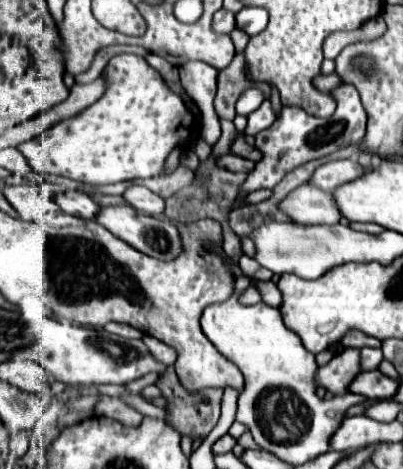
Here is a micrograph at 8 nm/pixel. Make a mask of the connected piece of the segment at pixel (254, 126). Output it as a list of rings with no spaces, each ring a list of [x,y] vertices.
[[[263,101],[259,109],[255,109],[249,117],[247,117],[247,127],[245,127],[245,135],[255,137],[257,133],[261,133],[263,129],[271,127],[275,121],[275,113],[271,109],[269,101]]]

